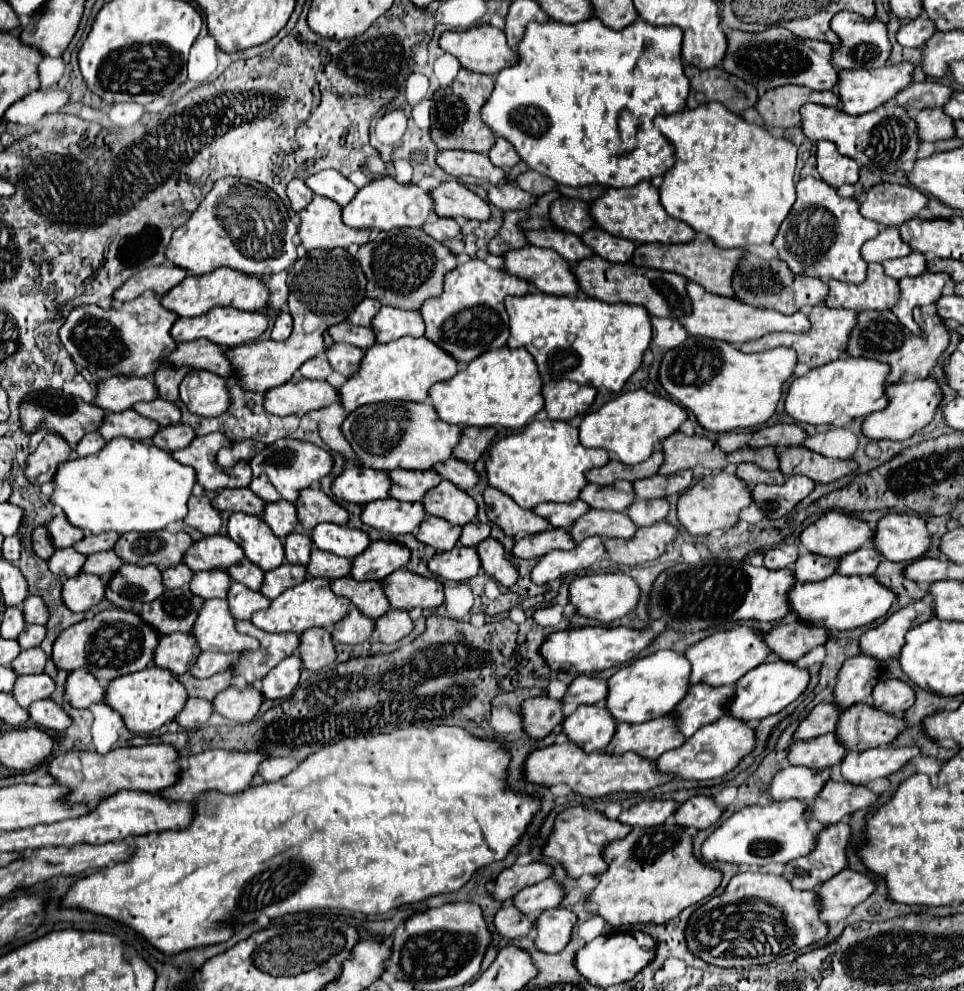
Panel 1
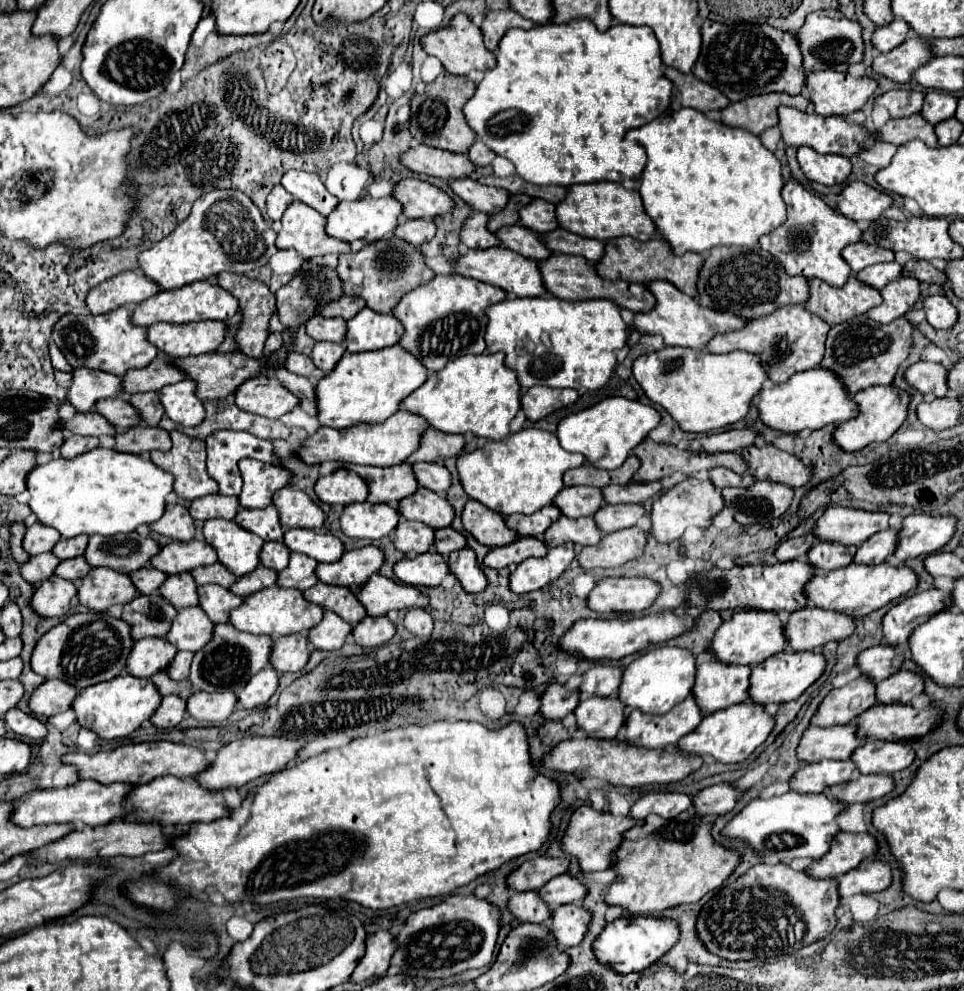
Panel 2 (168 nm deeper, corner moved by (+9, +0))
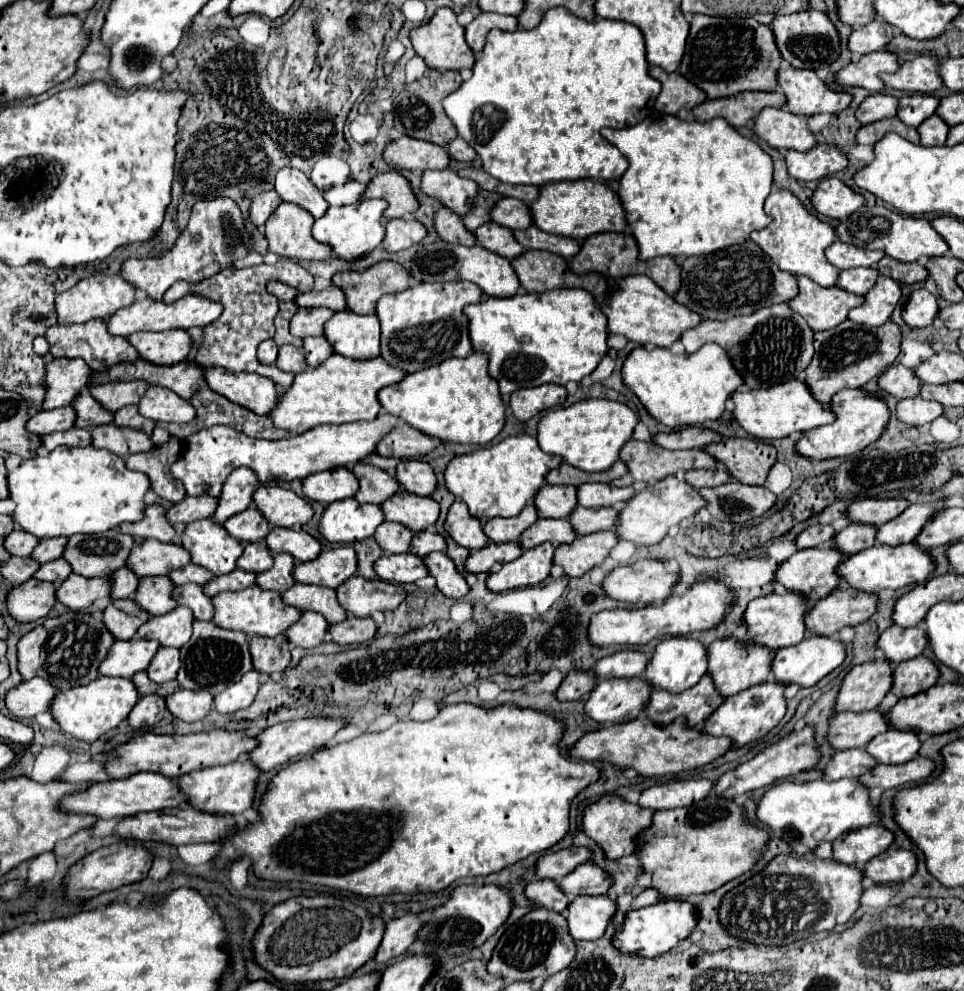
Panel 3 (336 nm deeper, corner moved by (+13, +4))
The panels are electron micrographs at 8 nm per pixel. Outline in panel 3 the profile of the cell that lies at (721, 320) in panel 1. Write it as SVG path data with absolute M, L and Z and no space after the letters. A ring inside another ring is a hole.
M627 276L617 282L615 292L609 296L607 304L601 308L607 316L607 330L615 334L627 336L627 340L633 340L637 344L653 344L669 348L679 336L697 326L701 322L701 316L687 310L685 306L677 304L673 296L665 294L651 278L647 276Z

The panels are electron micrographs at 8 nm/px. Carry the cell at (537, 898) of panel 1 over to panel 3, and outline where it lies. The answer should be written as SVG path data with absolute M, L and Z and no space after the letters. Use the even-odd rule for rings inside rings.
M585 862L577 866L571 874L563 878L563 882L559 882L561 890L569 898L575 898L581 894L589 894L589 896L607 894L611 884L613 884L611 874L605 872L601 866L597 866L595 862Z

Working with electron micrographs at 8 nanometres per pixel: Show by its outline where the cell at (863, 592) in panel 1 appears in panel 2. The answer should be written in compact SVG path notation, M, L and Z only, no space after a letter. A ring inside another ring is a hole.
M849 564L845 568L831 570L827 574L817 572L805 586L805 596L809 606L823 608L823 610L833 610L847 614L851 618L863 618L889 602L913 592L917 586L915 574L905 568L905 566L887 566L887 564L877 564L877 566L857 566Z

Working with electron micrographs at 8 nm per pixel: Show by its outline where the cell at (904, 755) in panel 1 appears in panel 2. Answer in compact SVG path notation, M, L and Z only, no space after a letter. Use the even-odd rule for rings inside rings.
M869 740L859 746L851 760L861 774L893 774L911 766L915 752L901 742Z

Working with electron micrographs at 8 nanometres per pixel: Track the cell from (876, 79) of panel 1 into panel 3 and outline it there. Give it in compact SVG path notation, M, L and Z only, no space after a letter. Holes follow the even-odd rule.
M781 64L777 72L777 88L785 94L785 108L793 114L837 114L845 110L851 96L841 90L831 90L813 70L797 70Z

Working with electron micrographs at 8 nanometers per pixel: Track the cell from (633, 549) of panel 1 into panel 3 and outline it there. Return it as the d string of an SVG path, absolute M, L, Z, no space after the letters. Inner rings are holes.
M613 530L595 532L587 536L577 536L575 542L561 544L555 548L553 564L563 566L567 576L583 576L593 566L601 564L609 550L617 544L617 534Z

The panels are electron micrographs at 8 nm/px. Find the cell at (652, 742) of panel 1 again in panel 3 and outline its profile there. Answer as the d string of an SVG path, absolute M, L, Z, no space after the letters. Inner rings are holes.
M705 674L699 684L687 688L683 694L667 694L665 690L653 690L645 714L659 726L667 726L675 718L685 716L689 720L689 726L695 728L703 720L707 720L721 702L723 696L715 692L711 674Z

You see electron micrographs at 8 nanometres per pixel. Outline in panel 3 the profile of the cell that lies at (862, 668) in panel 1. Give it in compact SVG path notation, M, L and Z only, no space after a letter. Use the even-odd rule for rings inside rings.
M893 624L879 636L879 648L887 654L889 662L911 660L927 648L927 632L921 626L901 628Z

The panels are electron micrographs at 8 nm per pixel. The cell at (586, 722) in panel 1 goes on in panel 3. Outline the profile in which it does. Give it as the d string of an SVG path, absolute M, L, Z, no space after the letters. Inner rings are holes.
M603 678L585 702L585 712L599 724L629 722L643 712L649 696L651 686L643 678Z

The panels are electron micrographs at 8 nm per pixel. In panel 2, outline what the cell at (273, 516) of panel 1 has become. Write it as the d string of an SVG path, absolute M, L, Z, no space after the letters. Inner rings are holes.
M273 506L259 508L259 510L241 508L235 516L235 522L239 522L239 526L243 526L245 530L257 534L265 542L267 540L283 540L279 514L277 514L277 510L273 510Z

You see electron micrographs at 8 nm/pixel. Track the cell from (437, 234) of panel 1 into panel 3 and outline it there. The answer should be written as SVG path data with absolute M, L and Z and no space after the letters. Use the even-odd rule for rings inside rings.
M413 218L387 220L383 248L387 252L399 252L403 248L409 248L409 246L421 242L425 236L427 236L425 226L421 222L417 222L417 220L413 220Z

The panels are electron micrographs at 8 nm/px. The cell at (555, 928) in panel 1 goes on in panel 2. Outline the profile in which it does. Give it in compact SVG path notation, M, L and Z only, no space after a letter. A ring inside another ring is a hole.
M565 904L557 906L551 912L551 934L559 942L559 946L565 950L569 946L577 946L583 940L583 934L587 932L587 922L591 920L589 912L577 904Z

